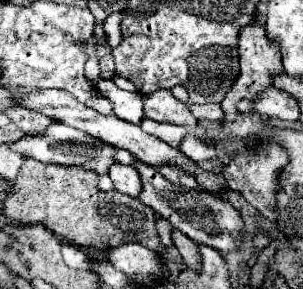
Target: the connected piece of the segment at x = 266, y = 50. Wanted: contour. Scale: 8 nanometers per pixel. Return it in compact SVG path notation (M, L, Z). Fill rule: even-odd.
M258 16L250 24L246 24L242 28L240 40L238 40L238 52L240 52L240 76L232 84L230 92L226 94L226 98L222 102L224 118L226 120L234 120L238 116L236 102L240 102L242 98L248 98L248 100L258 98L258 94L262 90L266 90L268 86L272 86L272 74L282 70L282 60L278 56L278 44L270 44L270 38L266 36L266 28L264 28L264 24L260 22Z

